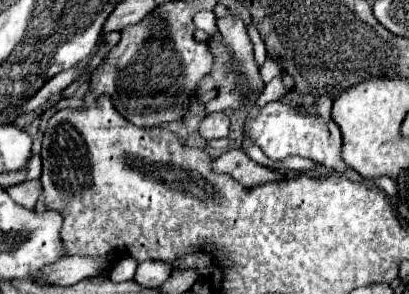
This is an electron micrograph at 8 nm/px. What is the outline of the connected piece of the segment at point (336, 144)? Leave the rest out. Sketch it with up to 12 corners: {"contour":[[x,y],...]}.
{"contour":[[327,94],[261,106],[243,132],[271,160],[339,174],[343,134]]}

